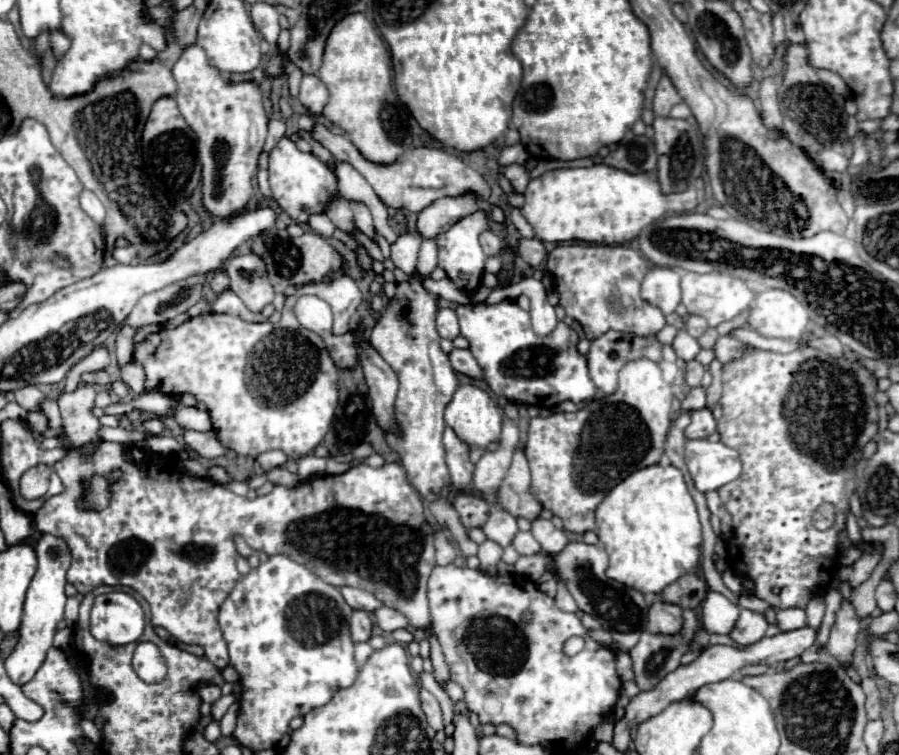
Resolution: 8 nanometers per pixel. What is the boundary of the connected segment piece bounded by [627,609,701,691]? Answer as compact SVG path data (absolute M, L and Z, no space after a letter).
M683 609L683 617L685 617L685 625L681 629L679 635L653 635L653 633L643 633L639 643L629 649L629 657L633 661L633 675L635 675L635 685L639 687L639 691L649 691L649 687L655 687L659 683L659 679L663 679L667 673L675 671L679 667L679 661L683 657L683 653L689 651L691 641L695 631L701 627L697 621L697 613L693 609Z

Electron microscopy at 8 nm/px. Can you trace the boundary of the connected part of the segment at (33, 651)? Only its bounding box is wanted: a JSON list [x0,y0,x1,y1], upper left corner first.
[5,535,71,685]

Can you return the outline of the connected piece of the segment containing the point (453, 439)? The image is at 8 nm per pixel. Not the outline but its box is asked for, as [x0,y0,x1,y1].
[443,427,473,493]

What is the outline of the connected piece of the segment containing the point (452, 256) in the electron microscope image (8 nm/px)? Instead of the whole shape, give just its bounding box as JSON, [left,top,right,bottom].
[437,211,489,295]

